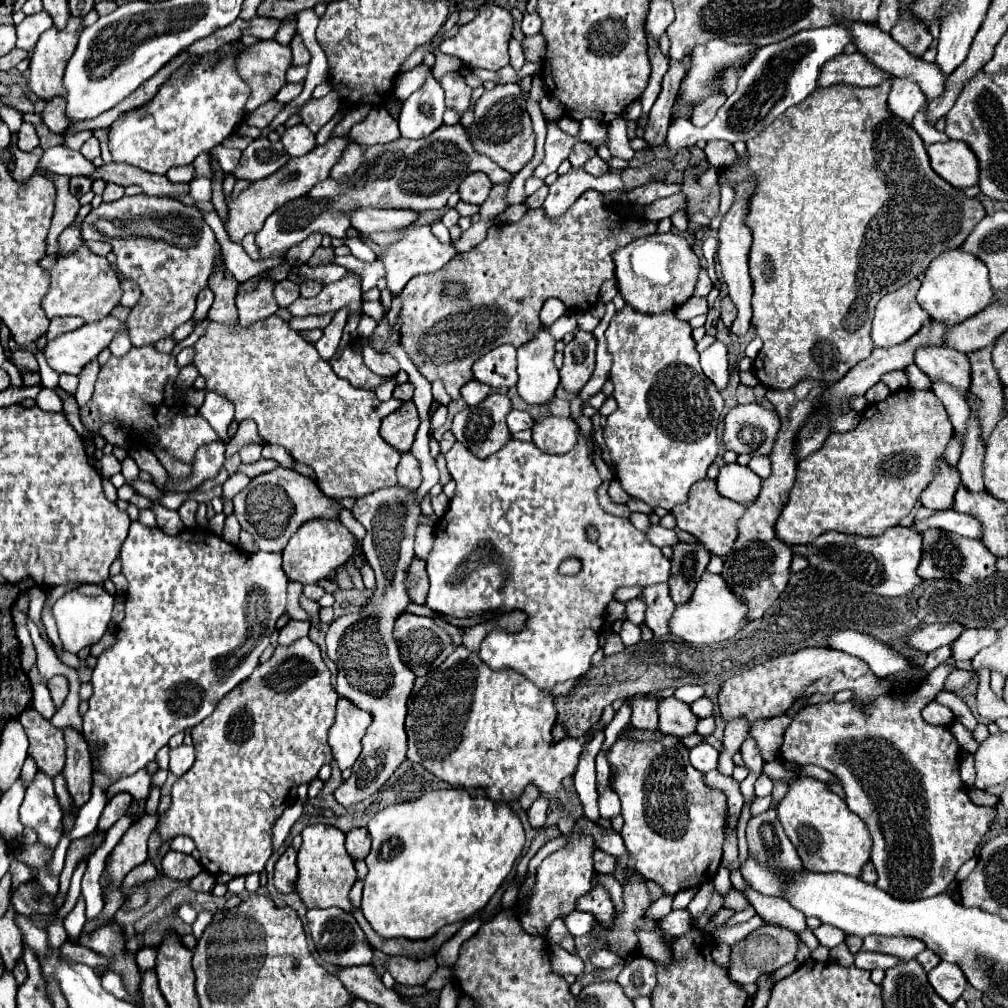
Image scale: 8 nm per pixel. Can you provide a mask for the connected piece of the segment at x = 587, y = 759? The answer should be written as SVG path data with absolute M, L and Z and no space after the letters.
M607 706L603 710L601 720L599 720L603 724L603 728L593 734L593 740L587 746L587 750L581 754L581 760L579 760L577 770L574 774L574 785L584 811L584 817L589 818L593 822L597 822L600 818L597 804L598 793L596 788L595 759L597 752L603 746L603 740L605 740L605 734L603 734L605 732L605 726L613 720L613 716L615 716L613 708Z

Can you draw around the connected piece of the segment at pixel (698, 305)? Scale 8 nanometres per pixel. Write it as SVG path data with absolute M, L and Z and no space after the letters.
M691 296L679 310L677 310L677 316L681 320L691 320L699 314L707 314L709 312L709 306L707 306L707 298L695 298Z

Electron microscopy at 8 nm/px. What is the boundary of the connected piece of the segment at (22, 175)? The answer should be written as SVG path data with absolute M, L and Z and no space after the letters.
M15 132L11 134L11 146L16 157L16 166L12 176L17 182L25 182L35 173L43 154L43 149L38 146L34 149L34 152L22 152L17 147L17 134Z

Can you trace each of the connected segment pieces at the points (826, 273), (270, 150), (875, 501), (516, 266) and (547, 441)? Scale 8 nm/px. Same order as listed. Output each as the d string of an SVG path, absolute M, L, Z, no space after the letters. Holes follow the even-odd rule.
M889 82L875 86L875 88L857 88L857 86L829 86L817 88L809 100L795 104L789 112L783 112L765 132L757 134L753 140L747 142L749 164L745 168L737 168L737 162L723 170L719 182L725 178L735 186L741 178L747 178L751 172L757 176L759 186L751 198L747 224L753 230L753 246L749 258L749 270L753 278L753 328L755 334L763 340L763 348L753 362L753 374L765 388L773 390L789 390L803 380L817 380L825 386L839 382L857 362L865 360L873 350L875 344L871 340L871 322L875 304L889 292L905 286L913 278L917 278L933 258L949 248L961 246L973 228L985 218L985 206L977 198L967 198L961 190L947 184L941 176L937 176L929 166L929 156L925 150L923 140L913 132L911 126L901 124L895 116L889 114L885 108L885 98L889 94Z
M257 138L245 148L241 162L233 170L233 174L237 178L257 182L277 172L289 160L291 156L285 152L281 142L269 142L267 138Z
M903 388L899 392L893 392L887 400L867 406L855 430L845 434L833 432L825 446L815 452L815 456L809 456L801 460L801 464L797 464L797 478L789 494L789 502L775 522L777 536L785 544L793 546L809 544L817 538L817 534L829 530L857 536L879 536L887 528L897 526L899 520L905 518L913 504L919 500L925 484L929 484L929 480L933 478L935 462L939 456L943 456L951 436L953 426L941 400L933 392Z
M597 190L583 192L575 204L559 218L549 218L541 208L527 210L525 216L515 224L495 224L489 228L487 238L471 248L455 256L449 264L433 274L415 276L401 290L401 346L417 366L417 370L429 380L441 380L447 394L453 402L461 398L461 388L473 380L473 364L489 350L501 344L515 344L517 348L535 338L535 334L543 328L539 322L541 304L547 298L557 297L572 312L589 310L599 298L599 286L607 278L615 278L615 262L613 252L631 244L641 236L649 236L655 232L657 224L649 222L647 226L633 219L627 208L605 208ZM623 221L623 228L617 236L611 236L607 226L609 222ZM445 282L455 282L465 288L461 296L451 296L445 288Z
M537 418L533 426L533 442L547 454L571 452L577 444L579 426L571 418Z

